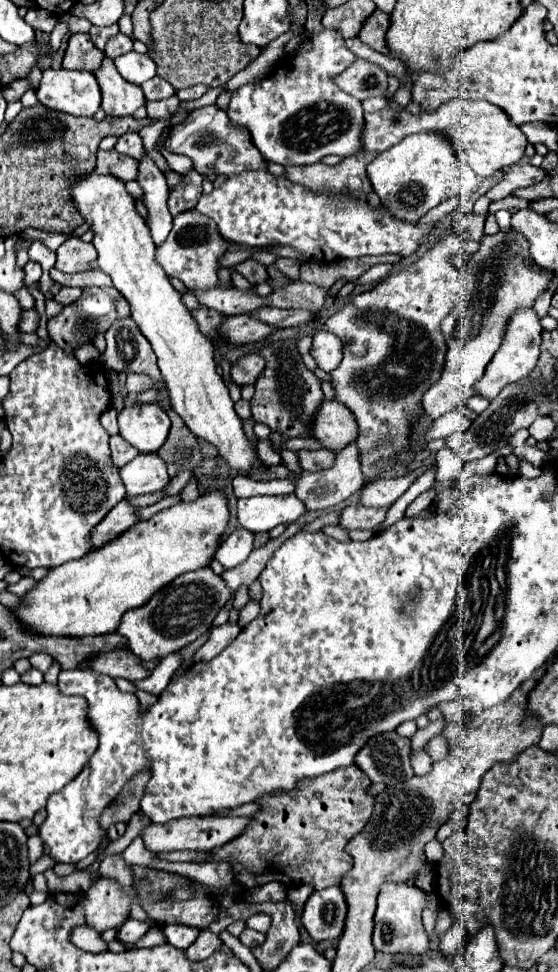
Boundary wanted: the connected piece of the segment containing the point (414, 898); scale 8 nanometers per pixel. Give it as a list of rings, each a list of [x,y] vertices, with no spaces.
[[[386,882],[378,894],[378,908],[374,914],[374,948],[390,954],[426,954],[428,952],[428,934],[422,926],[422,910],[426,906],[428,894],[408,884]]]

